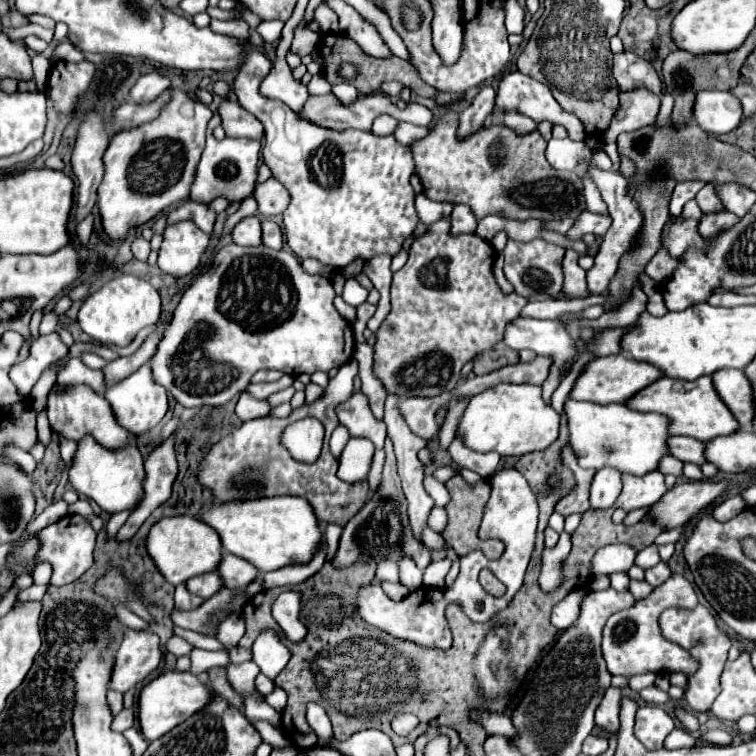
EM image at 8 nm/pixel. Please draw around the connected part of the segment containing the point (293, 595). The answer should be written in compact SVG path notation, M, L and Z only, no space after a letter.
M283 591L273 603L273 619L291 643L301 643L307 637L307 627L299 619L301 591Z

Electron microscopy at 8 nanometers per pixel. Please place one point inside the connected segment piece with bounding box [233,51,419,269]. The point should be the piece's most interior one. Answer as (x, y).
(357, 203)

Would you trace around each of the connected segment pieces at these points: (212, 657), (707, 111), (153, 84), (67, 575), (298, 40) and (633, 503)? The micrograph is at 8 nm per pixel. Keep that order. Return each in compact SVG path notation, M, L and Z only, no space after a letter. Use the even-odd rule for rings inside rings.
M194 648L190 653L191 667L190 672L197 675L202 674L212 667L229 665L228 651L207 651Z
M699 91L693 105L693 121L709 135L733 131L741 121L741 103L729 91Z
M149 73L137 79L137 83L133 85L133 89L129 91L129 97L133 103L149 103L153 99L157 99L165 89L169 87L169 79L159 75L159 73Z
M65 515L57 523L41 529L39 539L41 539L41 549L37 553L37 563L39 561L49 561L51 563L51 567L53 567L51 585L61 587L61 585L73 583L93 565L95 531L93 531L91 523L81 515Z
M301 21L297 27L295 27L295 37L293 37L293 45L291 45L291 51L299 53L299 55L307 55L311 53L313 45L317 45L319 41L319 35L313 33L305 21Z
M651 471L643 477L635 475L623 475L623 491L617 497L617 507L625 511L651 507L657 503L667 491L667 485L663 483L663 475L659 471Z

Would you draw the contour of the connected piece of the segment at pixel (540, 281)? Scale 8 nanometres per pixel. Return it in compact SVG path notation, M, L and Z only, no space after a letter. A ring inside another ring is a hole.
M509 239L505 245L505 277L513 283L515 293L521 297L531 297L535 293L549 293L553 297L559 297L561 287L563 287L563 271L561 271L561 261L563 261L565 249L553 243L547 243L545 239L533 239L527 243Z

